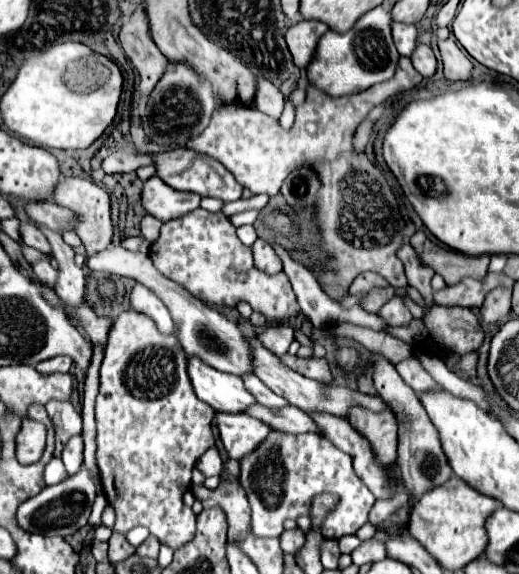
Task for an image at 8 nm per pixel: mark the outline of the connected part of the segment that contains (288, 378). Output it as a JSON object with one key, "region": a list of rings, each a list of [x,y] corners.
{"region":[[[247,337],[247,339],[251,343],[251,347],[253,347],[255,375],[273,393],[285,397],[293,407],[299,407],[305,413],[329,413],[329,415],[335,415],[335,417],[341,417],[341,419],[349,419],[351,407],[357,407],[357,405],[361,405],[363,409],[369,409],[369,411],[377,411],[377,413],[389,409],[387,401],[383,401],[379,395],[367,395],[367,393],[361,393],[361,391],[355,391],[355,389],[349,389],[349,387],[343,387],[343,385],[325,385],[321,381],[307,379],[307,377],[295,373],[293,369],[287,369],[287,365],[283,365],[279,357],[269,353],[255,337]]]}

